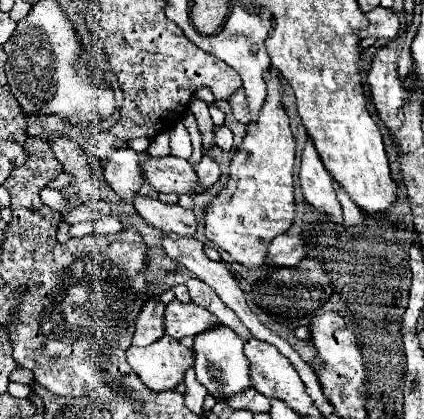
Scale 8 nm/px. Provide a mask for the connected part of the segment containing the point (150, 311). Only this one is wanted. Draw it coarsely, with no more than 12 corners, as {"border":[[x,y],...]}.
{"border":[[160,300],[144,304],[132,336],[148,346],[164,334]]}

